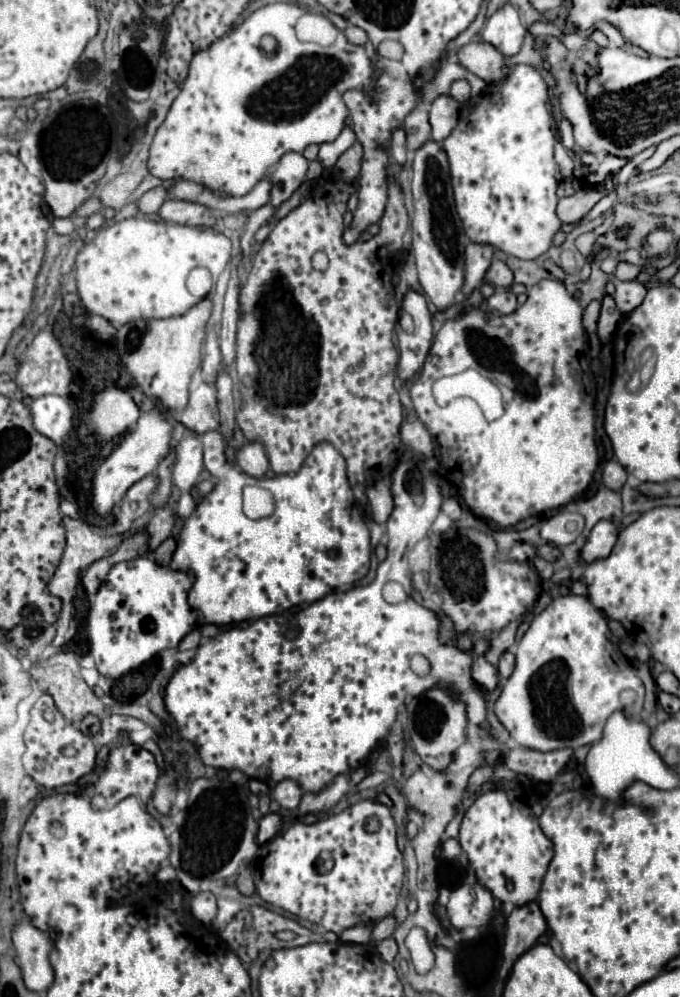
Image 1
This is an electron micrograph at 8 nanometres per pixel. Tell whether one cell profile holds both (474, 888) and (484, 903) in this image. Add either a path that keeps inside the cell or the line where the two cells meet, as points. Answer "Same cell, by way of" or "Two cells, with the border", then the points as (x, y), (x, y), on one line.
Same cell, by way of (480, 894)

